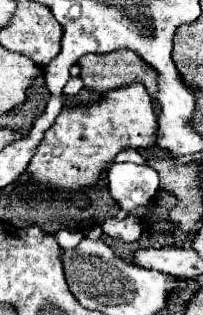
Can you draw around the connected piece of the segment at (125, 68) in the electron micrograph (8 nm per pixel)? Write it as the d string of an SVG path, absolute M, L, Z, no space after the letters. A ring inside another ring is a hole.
M119 50L119 52L111 52L107 56L99 56L99 54L87 54L83 58L79 58L77 62L81 66L81 78L85 82L85 88L91 92L97 92L99 96L105 96L109 90L115 88L125 88L131 86L133 82L139 82L147 88L147 94L153 100L153 110L159 116L161 114L161 106L157 102L157 92L159 92L159 74L155 74L155 70L151 66L147 66L135 52L131 50Z

